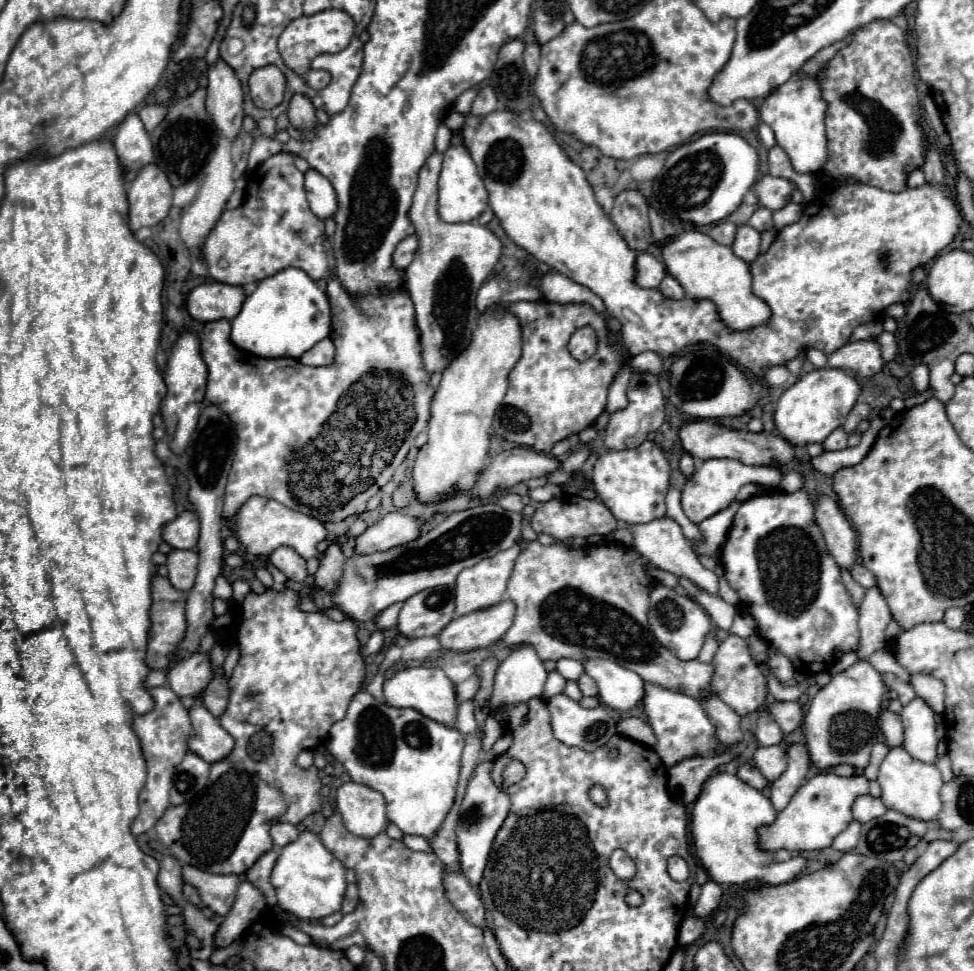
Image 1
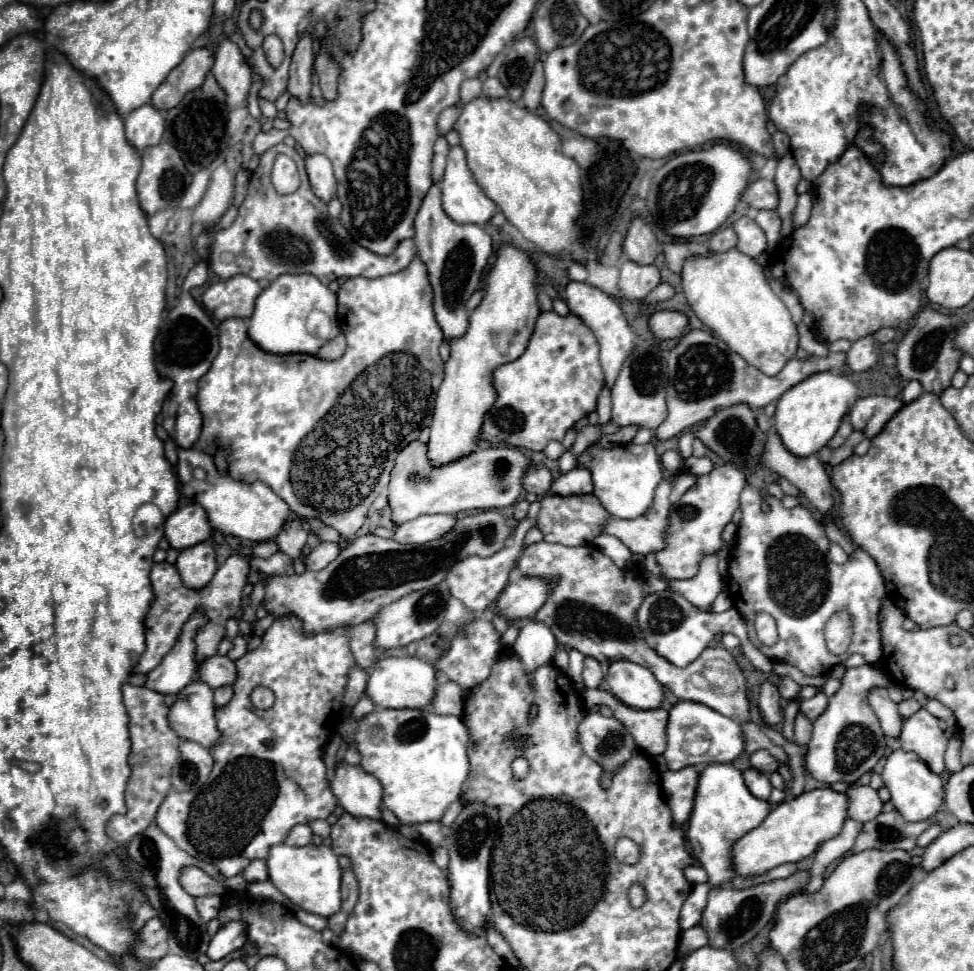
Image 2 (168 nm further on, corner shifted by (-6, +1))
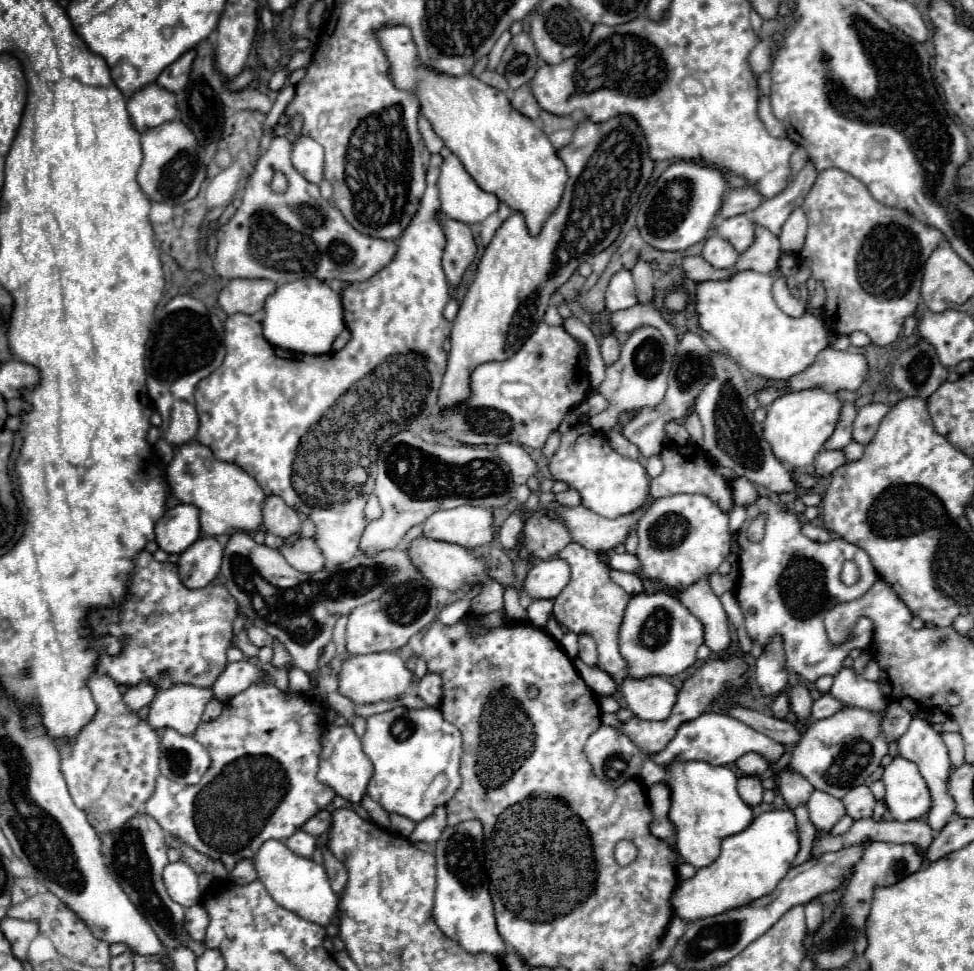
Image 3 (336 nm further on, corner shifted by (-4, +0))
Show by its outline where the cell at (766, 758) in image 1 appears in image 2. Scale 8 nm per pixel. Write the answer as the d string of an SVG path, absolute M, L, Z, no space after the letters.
M756 750L756 752L752 752L750 762L752 762L752 766L756 770L760 770L764 774L772 774L772 772L780 770L780 762L768 750Z

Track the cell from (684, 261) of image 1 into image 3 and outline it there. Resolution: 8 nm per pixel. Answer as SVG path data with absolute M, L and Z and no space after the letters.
M778 269L768 275L742 271L742 273L734 273L732 279L728 281L698 283L698 293L696 293L696 311L700 315L698 319L700 327L708 331L712 337L716 337L720 347L726 349L726 353L730 353L730 357L734 357L734 361L738 361L738 365L744 371L770 381L786 381L806 371L814 363L816 355L828 347L828 327L824 321L816 319L814 315L802 315L800 319L790 317L774 303L770 289L778 275L780 275Z

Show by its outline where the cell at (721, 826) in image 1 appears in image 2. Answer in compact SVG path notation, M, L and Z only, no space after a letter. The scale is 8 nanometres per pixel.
M710 764L700 772L686 838L690 842L694 858L708 872L710 886L728 884L736 876L732 846L746 832L754 830L754 826L758 826L770 814L770 810L772 806L766 800L760 800L750 794L750 790L744 784L742 772L736 770L732 764Z

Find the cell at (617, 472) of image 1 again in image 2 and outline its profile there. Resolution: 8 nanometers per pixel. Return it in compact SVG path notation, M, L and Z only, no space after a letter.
M630 442L630 444L608 448L608 450L590 446L588 450L580 454L578 464L590 468L594 494L598 496L606 512L614 518L626 518L626 520L644 516L650 510L654 502L654 490L664 478L664 468L652 442L642 444L642 446Z

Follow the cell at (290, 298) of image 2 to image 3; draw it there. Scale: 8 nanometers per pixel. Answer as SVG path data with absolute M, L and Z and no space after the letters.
M306 277L302 281L292 281L280 285L276 293L266 299L262 329L266 341L278 345L280 349L304 353L304 355L324 355L332 351L334 339L344 329L342 301L336 291L332 291L324 281L316 277Z

